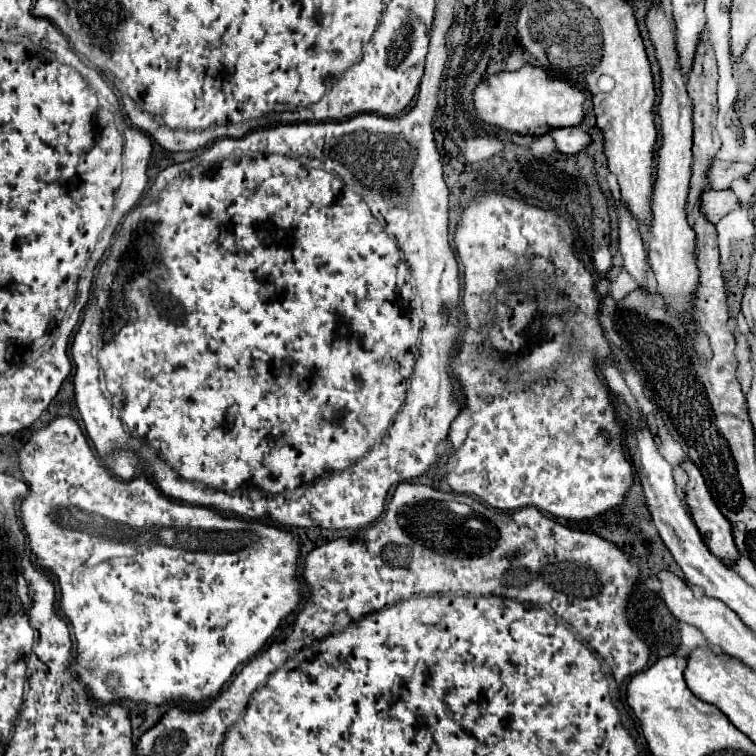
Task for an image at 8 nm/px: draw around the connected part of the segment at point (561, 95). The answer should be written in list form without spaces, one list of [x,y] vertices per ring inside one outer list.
[[[526,64],[516,72],[494,74],[474,90],[474,108],[480,120],[530,136],[542,136],[550,130],[550,136],[556,140],[556,148],[562,154],[578,154],[592,142],[590,134],[578,126],[584,120],[584,104],[584,88],[568,80],[560,80],[560,76],[532,64]]]

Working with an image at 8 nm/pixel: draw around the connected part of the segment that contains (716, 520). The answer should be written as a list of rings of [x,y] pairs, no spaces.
[[[684,462],[682,468],[688,474],[688,490],[686,490],[686,502],[690,506],[692,518],[704,538],[704,544],[708,544],[710,552],[720,558],[722,562],[736,564],[738,562],[738,550],[732,538],[732,524],[724,518],[720,508],[716,506],[712,494],[706,488],[706,482],[700,474],[700,470],[692,462]]]

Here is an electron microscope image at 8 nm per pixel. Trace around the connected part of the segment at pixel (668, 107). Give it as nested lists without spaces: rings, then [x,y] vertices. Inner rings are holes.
[[[660,4],[652,6],[646,18],[650,40],[656,48],[656,58],[662,70],[662,100],[660,100],[660,120],[662,120],[662,146],[658,150],[656,162],[656,184],[652,196],[652,242],[648,248],[650,266],[656,274],[656,290],[664,298],[668,312],[690,318],[694,294],[698,288],[698,268],[696,268],[696,234],[686,220],[686,198],[690,186],[690,164],[692,164],[692,104],[686,92],[684,76],[678,66],[676,38],[672,18],[664,12]],[[684,272],[684,282],[678,276]],[[684,284],[684,288],[682,288]]]

